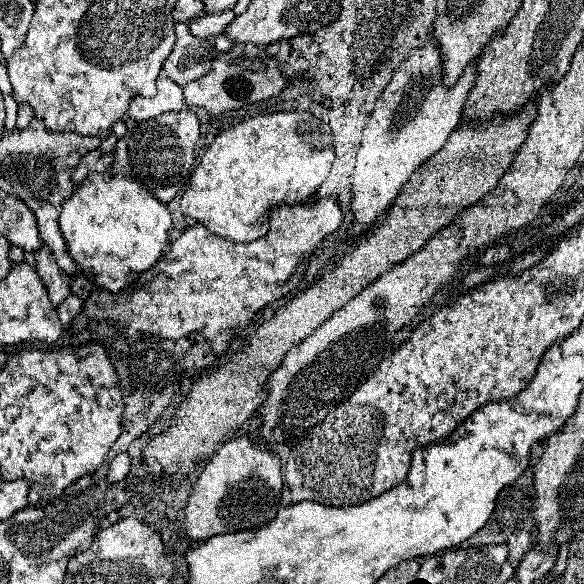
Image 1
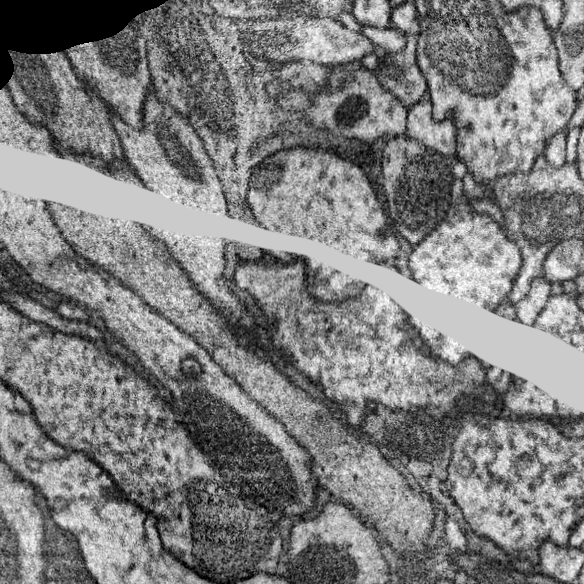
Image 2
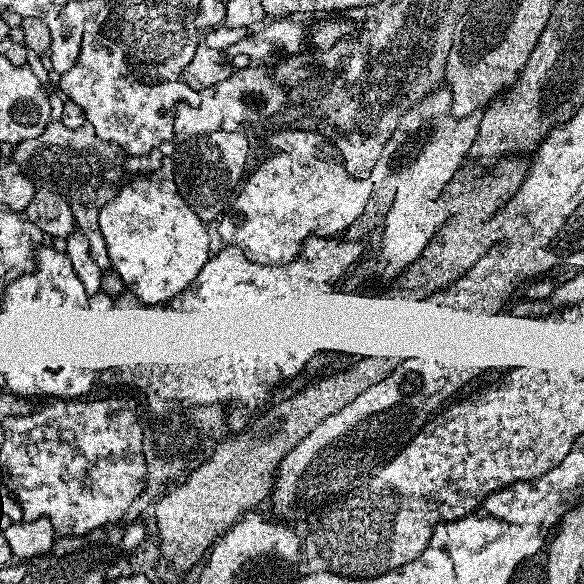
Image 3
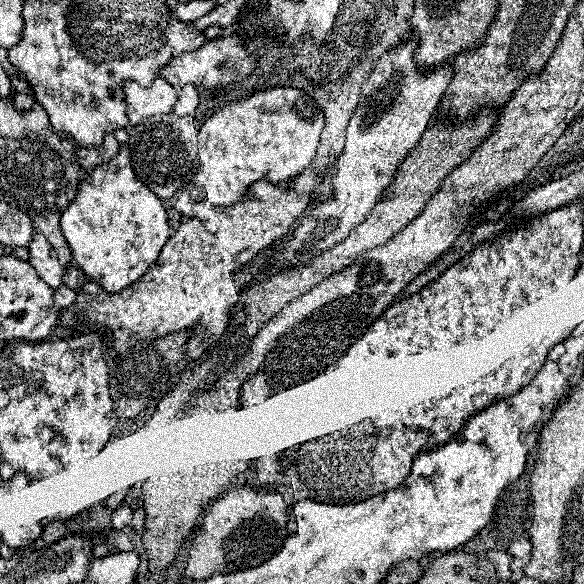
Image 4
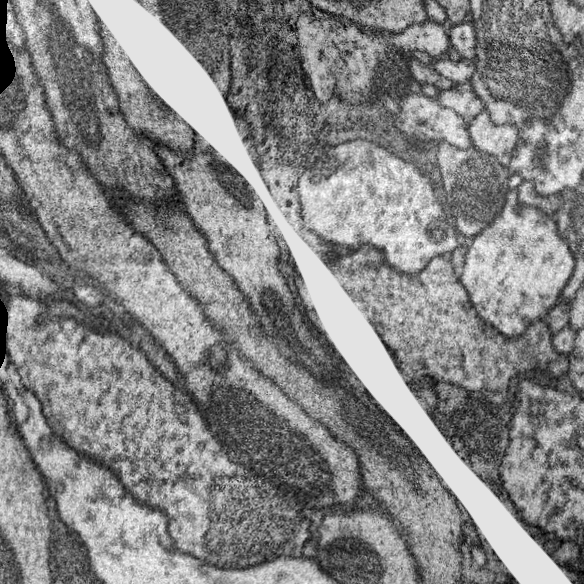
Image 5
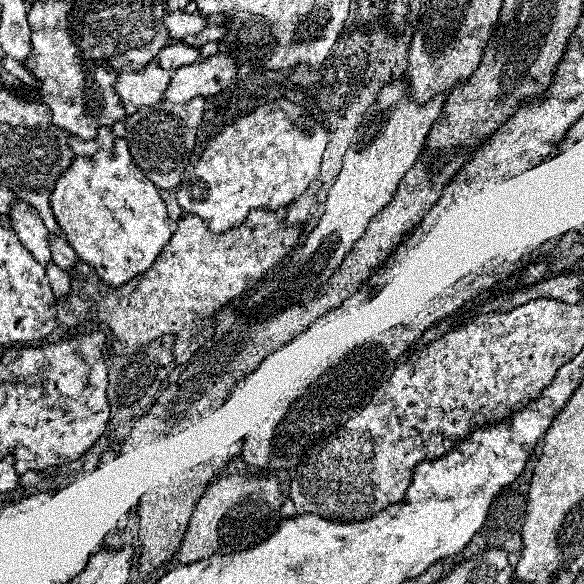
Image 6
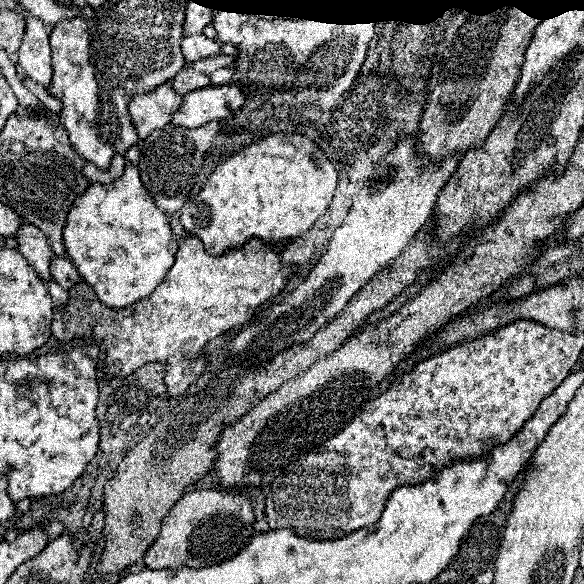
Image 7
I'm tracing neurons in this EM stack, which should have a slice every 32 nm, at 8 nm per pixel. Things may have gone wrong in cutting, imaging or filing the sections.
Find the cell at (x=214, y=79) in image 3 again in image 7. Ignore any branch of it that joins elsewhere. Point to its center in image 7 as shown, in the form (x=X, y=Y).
(x=184, y=83)

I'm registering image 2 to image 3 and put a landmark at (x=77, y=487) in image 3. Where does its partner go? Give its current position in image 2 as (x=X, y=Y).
(x=515, y=505)

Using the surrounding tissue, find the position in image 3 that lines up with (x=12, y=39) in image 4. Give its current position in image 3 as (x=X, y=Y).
(x=70, y=67)

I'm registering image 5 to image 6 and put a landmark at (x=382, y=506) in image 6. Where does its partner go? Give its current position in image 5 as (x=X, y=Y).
(x=198, y=555)

